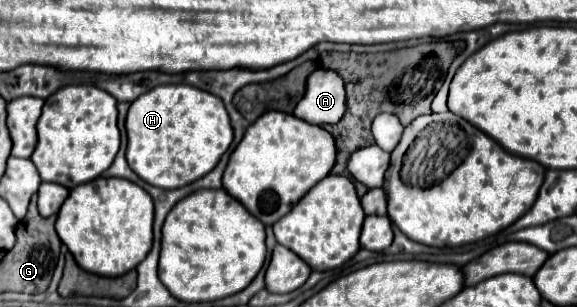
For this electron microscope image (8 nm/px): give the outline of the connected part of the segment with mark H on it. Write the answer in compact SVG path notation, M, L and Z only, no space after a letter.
M157 86L139 96L127 114L127 162L151 186L181 188L209 174L233 142L229 114L217 96L193 86Z

